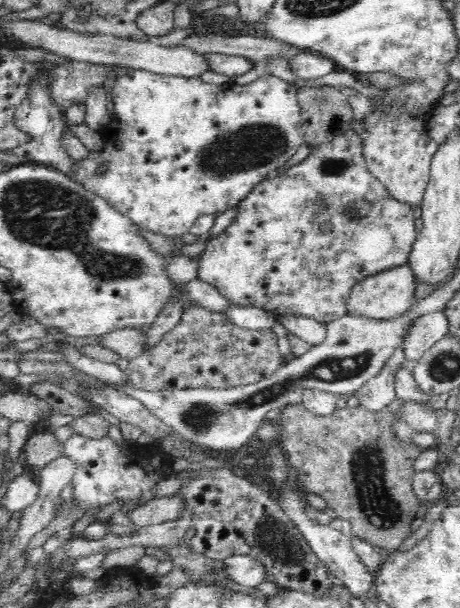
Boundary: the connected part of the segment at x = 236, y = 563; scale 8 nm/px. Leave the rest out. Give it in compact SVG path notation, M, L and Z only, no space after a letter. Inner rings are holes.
M234 554L230 558L225 558L225 572L229 574L232 581L246 588L257 589L257 586L270 581L266 565L258 559L244 554Z

